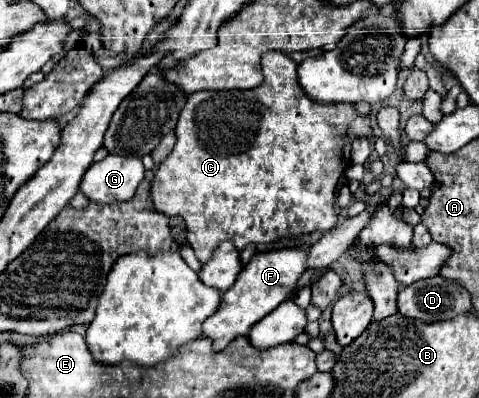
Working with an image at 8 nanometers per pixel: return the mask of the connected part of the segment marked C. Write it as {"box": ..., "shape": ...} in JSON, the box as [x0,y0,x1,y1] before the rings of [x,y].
{"box":[150,51,370,263],"shape":[[[268,51],[262,57],[262,71],[264,71],[264,83],[256,89],[242,89],[242,91],[198,91],[188,97],[186,107],[180,113],[178,125],[176,125],[176,145],[172,153],[164,159],[164,163],[158,167],[156,177],[152,181],[150,197],[156,213],[162,215],[180,215],[186,221],[188,229],[188,243],[194,249],[200,263],[208,263],[214,249],[222,241],[232,241],[240,251],[250,243],[270,243],[278,237],[298,237],[302,233],[310,233],[314,229],[330,231],[336,225],[336,187],[344,175],[344,171],[352,165],[352,143],[360,137],[370,137],[370,115],[362,115],[354,105],[350,103],[316,103],[314,99],[308,99],[304,95],[304,89],[298,85],[298,65],[282,51]]]}

